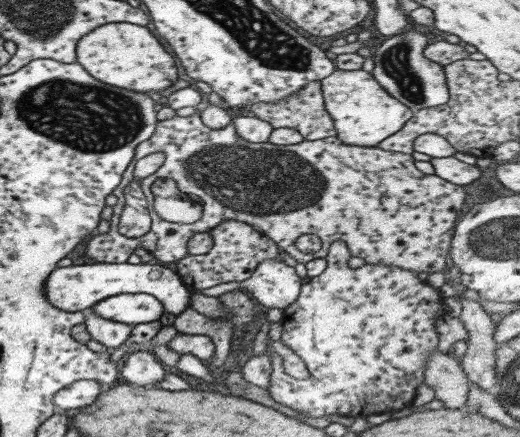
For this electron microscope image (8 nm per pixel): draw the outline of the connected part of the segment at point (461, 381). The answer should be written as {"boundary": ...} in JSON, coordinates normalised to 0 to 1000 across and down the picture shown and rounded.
{"boundary":[[[833,803],[825,822],[815,876],[833,888],[837,911],[848,915],[856,934],[896,936],[904,872],[892,854],[888,831],[863,810]]]}

